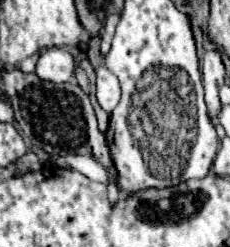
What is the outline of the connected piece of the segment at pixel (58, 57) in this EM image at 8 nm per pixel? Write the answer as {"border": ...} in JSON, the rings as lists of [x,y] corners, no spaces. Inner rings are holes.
{"border":[[[45,49],[37,61],[35,73],[51,83],[67,83],[73,81],[75,61],[73,55],[65,49]]]}

